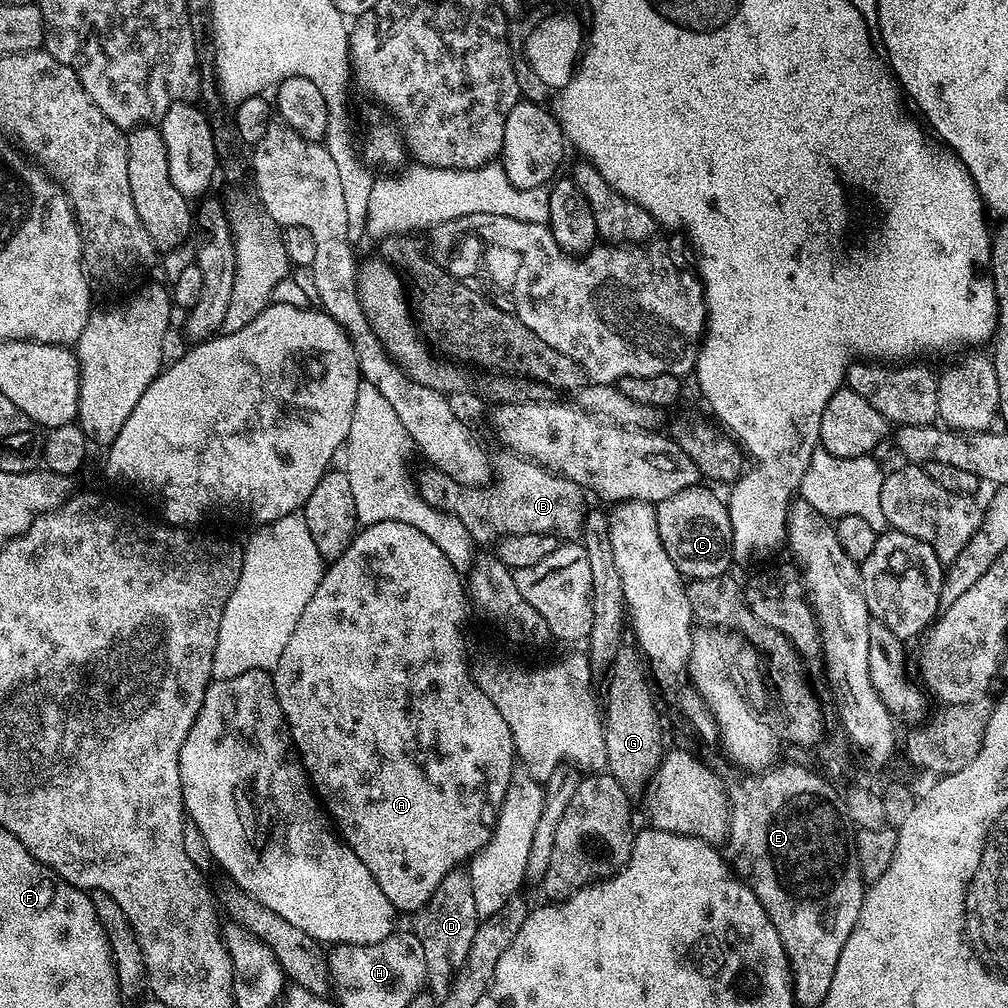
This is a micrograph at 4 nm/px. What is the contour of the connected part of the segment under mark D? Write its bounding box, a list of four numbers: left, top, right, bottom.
[414,871,478,994]

